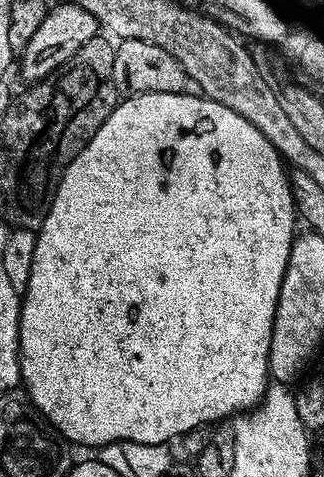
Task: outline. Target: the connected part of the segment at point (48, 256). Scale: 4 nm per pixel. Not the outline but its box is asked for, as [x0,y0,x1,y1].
[18,91,296,449]

